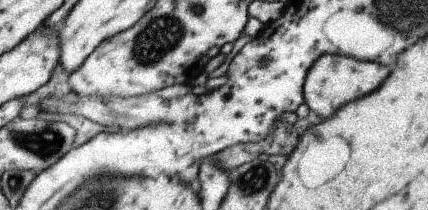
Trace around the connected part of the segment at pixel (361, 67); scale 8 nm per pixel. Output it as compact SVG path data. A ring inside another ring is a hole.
M319 56L308 71L302 85L303 102L310 111L321 118L328 118L338 106L370 94L386 78L388 68L376 62L362 62L350 56Z

